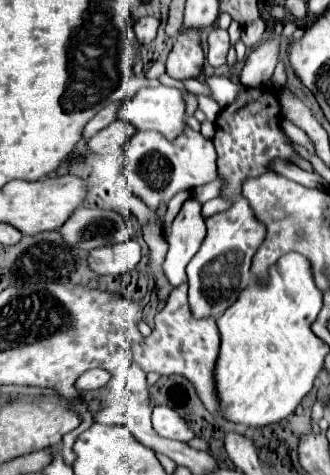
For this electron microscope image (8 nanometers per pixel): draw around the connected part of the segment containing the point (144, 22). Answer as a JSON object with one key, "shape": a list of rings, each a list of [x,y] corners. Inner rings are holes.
{"shape":[[[144,16],[140,20],[136,20],[132,24],[134,32],[136,32],[136,38],[140,44],[148,44],[156,38],[156,32],[158,32],[158,26],[160,26],[160,20],[154,18],[154,16]]]}

